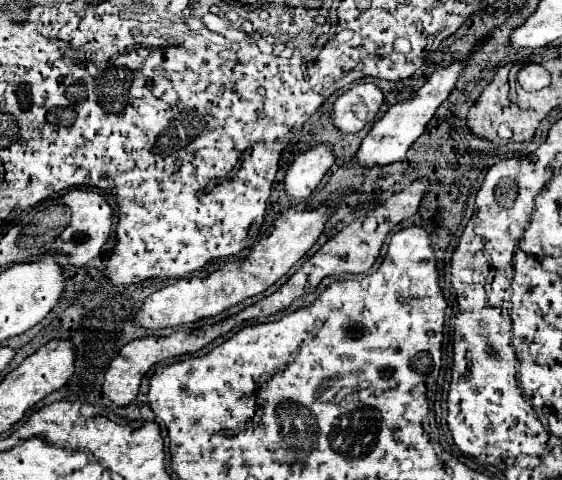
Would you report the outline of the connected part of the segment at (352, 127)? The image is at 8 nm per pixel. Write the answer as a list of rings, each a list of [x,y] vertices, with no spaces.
[[[357,83],[335,101],[333,123],[345,133],[357,133],[375,119],[381,103],[383,91],[375,83]]]

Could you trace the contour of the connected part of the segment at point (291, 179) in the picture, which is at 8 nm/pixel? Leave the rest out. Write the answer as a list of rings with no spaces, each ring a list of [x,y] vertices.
[[[315,145],[301,153],[289,167],[285,175],[285,191],[289,197],[305,199],[309,197],[315,187],[321,183],[321,179],[329,173],[329,169],[335,165],[337,157],[331,149],[331,145]]]

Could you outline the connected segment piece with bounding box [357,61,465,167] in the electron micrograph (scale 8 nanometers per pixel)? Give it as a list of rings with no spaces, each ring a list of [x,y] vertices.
[[[451,61],[451,65],[447,67],[439,67],[437,71],[433,71],[433,75],[427,79],[427,83],[415,91],[409,99],[389,107],[385,111],[385,115],[373,125],[373,129],[369,131],[369,135],[363,139],[359,151],[357,151],[357,161],[363,167],[375,167],[375,165],[389,165],[395,161],[401,161],[409,149],[409,145],[425,131],[427,123],[431,121],[431,117],[435,115],[437,107],[449,97],[449,93],[453,91],[459,75],[463,73],[465,61]]]

